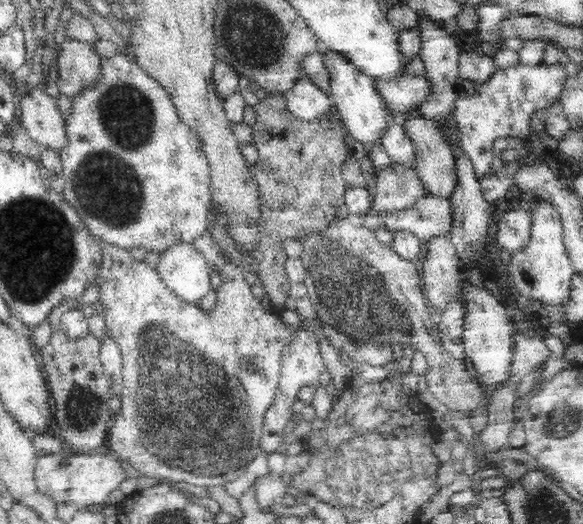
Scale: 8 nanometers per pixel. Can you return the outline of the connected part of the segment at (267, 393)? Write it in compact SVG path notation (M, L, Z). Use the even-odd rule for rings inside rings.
M205 231L199 238L195 239L195 242L193 245L195 245L195 248L206 258L206 261L209 263L210 268L214 268L219 272L219 276L221 276L222 284L216 289L216 304L214 306L214 309L210 312L204 312L202 309L199 308L198 305L189 305L187 303L183 303L183 301L179 300L173 294L170 290L170 288L163 284L162 278L160 277L160 274L156 271L155 268L149 267L146 263L142 262L141 260L135 259L133 255L130 253L130 251L125 250L124 248L121 248L119 246L115 246L113 244L107 244L106 242L102 242L102 240L97 239L97 243L99 243L99 247L101 247L101 262L99 266L99 272L97 272L97 276L95 278L95 283L93 284L93 290L95 293L97 293L96 300L99 300L102 304L102 312L101 314L104 317L104 321L106 322L106 327L108 328L108 334L112 336L118 343L122 352L122 365L123 365L123 378L124 378L124 386L121 391L121 410L117 414L113 416L112 419L112 425L109 428L108 432L108 439L106 445L108 445L111 448L111 451L114 452L114 454L119 458L119 460L128 461L133 469L135 469L137 472L140 473L140 475L145 475L147 477L151 477L154 479L162 480L164 481L172 481L175 483L187 483L191 484L193 486L205 486L205 487L221 487L224 488L224 486L227 483L232 483L239 477L243 476L246 472L245 470L249 466L249 464L258 456L259 452L261 452L260 448L260 439L263 433L263 426L264 426L264 420L265 415L267 414L267 410L269 410L269 407L271 404L273 404L273 401L276 397L276 392L278 388L278 382L280 379L280 355L283 354L283 347L287 344L289 340L291 340L291 336L294 335L294 333L297 330L300 330L301 328L303 330L315 330L314 325L309 325L305 319L300 319L302 324L299 329L294 329L292 326L289 326L285 324L285 322L277 323L275 321L275 317L273 315L273 312L269 310L268 305L265 300L261 300L255 295L253 295L253 292L251 290L251 285L245 278L243 277L243 268L239 266L238 264L235 264L232 260L228 260L226 257L226 254L223 254L223 251L221 250L221 245L213 238L213 235L209 231Z

